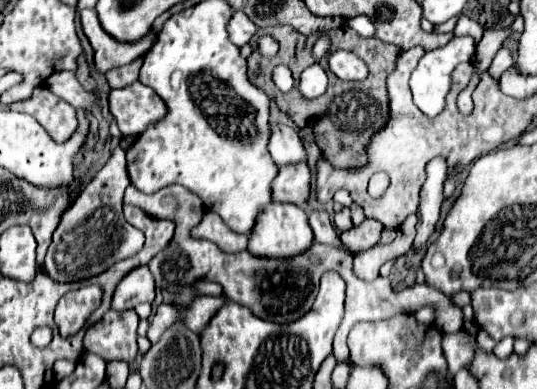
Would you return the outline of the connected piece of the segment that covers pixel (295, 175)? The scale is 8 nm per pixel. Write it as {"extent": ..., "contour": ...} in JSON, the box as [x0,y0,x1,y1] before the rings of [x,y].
{"extent":[273,163,311,205],"contour":[[[305,163],[279,167],[279,175],[273,181],[273,201],[307,205],[311,193],[311,171]]]}

